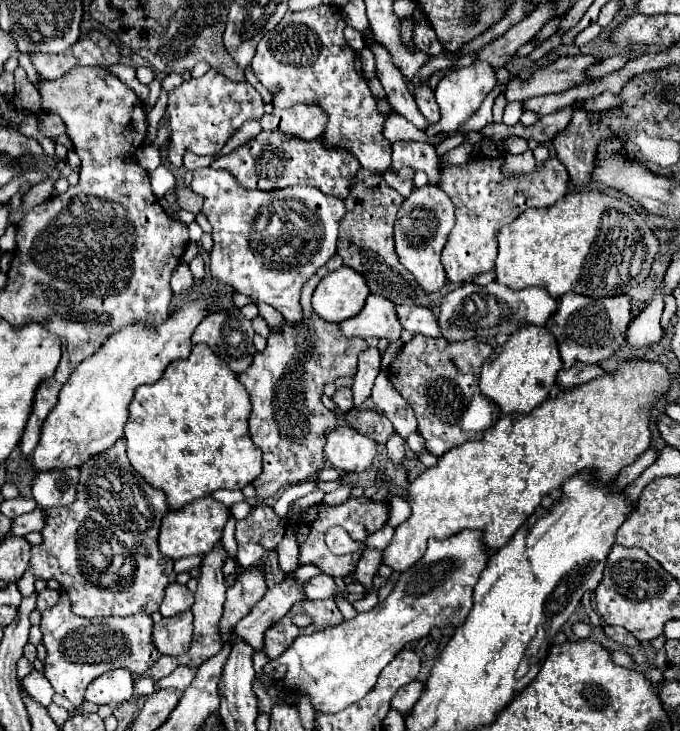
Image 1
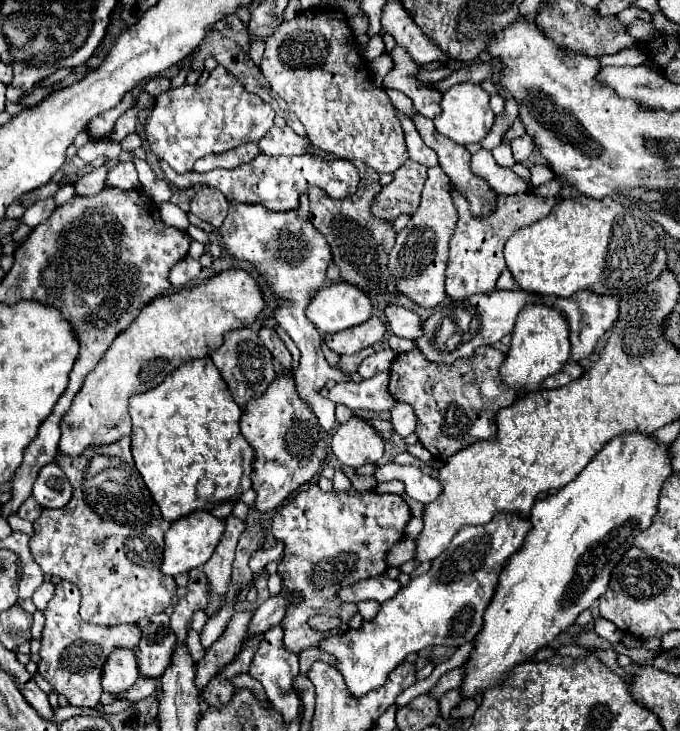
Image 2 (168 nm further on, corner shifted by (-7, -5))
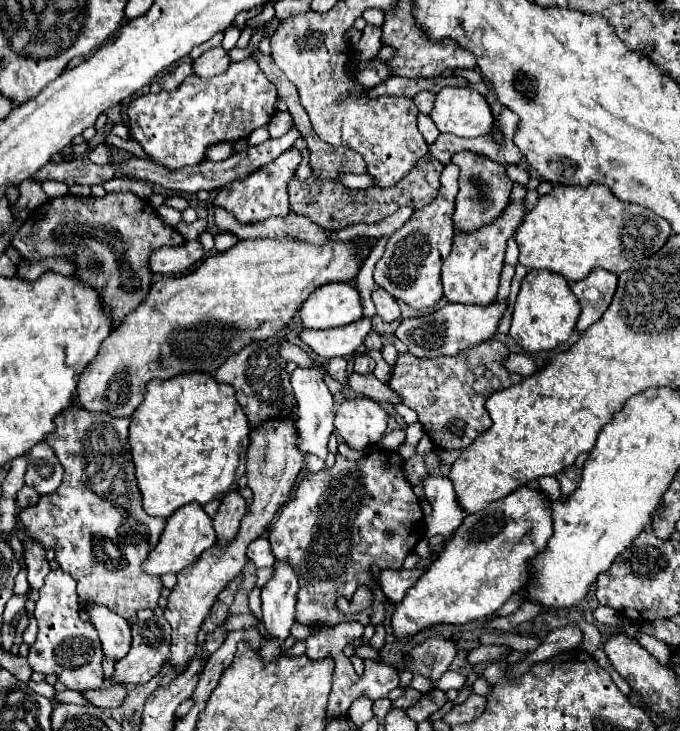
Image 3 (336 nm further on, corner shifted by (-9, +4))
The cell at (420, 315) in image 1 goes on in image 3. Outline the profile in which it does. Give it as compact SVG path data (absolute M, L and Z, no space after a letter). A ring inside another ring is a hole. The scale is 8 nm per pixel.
M376 288L372 292L372 300L376 304L376 314L384 320L384 322L394 322L396 318L400 318L400 308L398 302L382 288Z

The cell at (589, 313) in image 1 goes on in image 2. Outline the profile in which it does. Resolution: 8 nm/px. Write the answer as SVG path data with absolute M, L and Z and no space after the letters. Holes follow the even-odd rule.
M582 291L580 295L572 295L568 299L556 299L552 307L566 317L566 323L570 329L570 343L572 343L572 351L570 351L572 361L580 361L580 359L592 355L598 341L604 337L604 333L614 325L614 321L620 315L618 297L600 297L600 295L592 295L588 291Z

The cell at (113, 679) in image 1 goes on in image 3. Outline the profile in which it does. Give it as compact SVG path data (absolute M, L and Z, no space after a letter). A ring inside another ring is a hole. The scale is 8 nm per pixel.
M88 602L84 606L84 612L90 616L90 624L96 628L104 654L112 660L122 658L126 650L130 650L130 626L128 622L108 610L106 606L98 606Z

